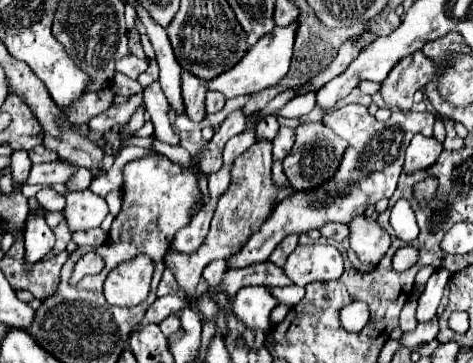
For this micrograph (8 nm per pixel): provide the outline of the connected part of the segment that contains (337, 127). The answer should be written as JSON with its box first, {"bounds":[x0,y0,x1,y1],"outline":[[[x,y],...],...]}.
{"bounds":[228,104,434,270],"outline":[[[350,104],[344,108],[328,110],[324,114],[324,124],[332,128],[340,138],[348,142],[348,150],[344,154],[344,162],[336,172],[332,182],[320,186],[320,190],[308,190],[308,194],[296,194],[288,202],[280,202],[272,212],[272,218],[264,222],[260,234],[252,234],[246,246],[228,258],[228,270],[246,268],[256,262],[266,262],[272,250],[288,236],[288,234],[302,234],[312,228],[324,226],[324,222],[348,222],[356,214],[364,214],[368,206],[376,204],[382,198],[390,198],[396,190],[398,176],[402,174],[404,152],[414,134],[432,136],[434,128],[434,114],[432,112],[394,112],[386,122],[378,122],[374,116],[368,114],[366,106]]]}

